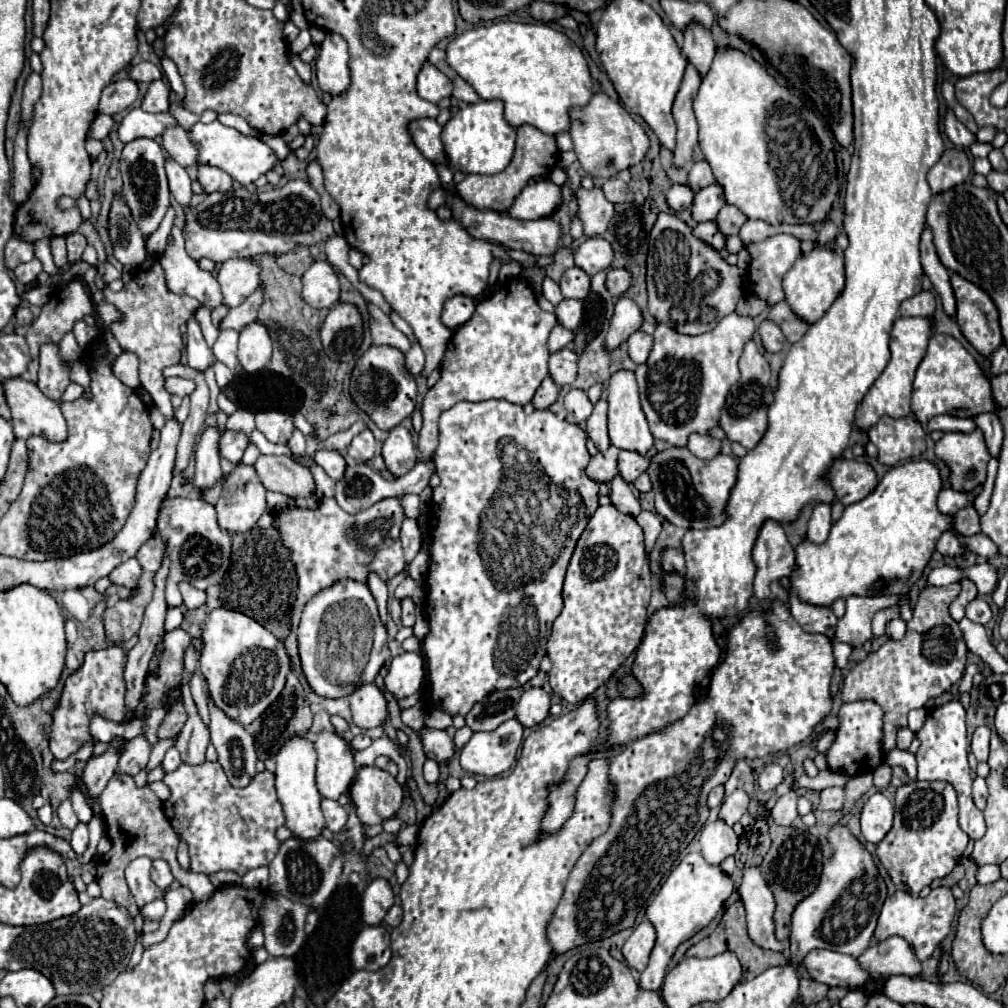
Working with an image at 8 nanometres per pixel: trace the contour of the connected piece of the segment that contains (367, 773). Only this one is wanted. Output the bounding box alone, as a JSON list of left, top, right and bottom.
[350,766,404,826]

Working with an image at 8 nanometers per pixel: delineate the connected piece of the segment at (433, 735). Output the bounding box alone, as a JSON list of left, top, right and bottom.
[418,726,452,762]

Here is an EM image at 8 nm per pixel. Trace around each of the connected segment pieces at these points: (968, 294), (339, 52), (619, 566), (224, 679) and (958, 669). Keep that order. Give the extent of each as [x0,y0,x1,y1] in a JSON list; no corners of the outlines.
[[950,274,1002,358],[316,32,350,96],[548,504,652,704],[200,608,290,726],[840,584,968,750]]

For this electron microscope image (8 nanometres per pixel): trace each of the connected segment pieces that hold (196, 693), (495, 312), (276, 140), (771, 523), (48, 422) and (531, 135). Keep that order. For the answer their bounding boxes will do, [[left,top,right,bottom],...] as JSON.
[[190,672,208,724],[418,278,556,460],[254,128,288,160],[752,520,794,610],[4,378,68,442],[456,126,558,212]]

